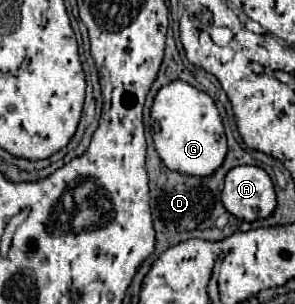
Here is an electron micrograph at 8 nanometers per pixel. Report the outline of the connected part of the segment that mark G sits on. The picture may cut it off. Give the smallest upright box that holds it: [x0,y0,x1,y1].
[152,80,226,176]

